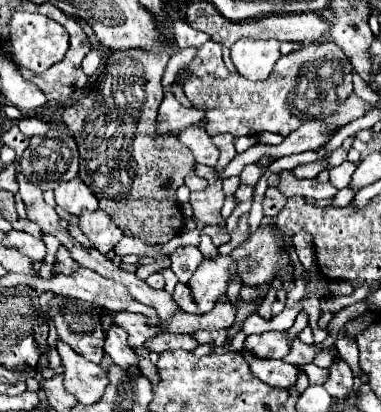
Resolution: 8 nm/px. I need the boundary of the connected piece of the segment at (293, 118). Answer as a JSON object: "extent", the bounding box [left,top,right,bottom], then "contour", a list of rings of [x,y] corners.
{"extent":[184,40,352,136],"contour":[[[208,40],[204,46],[198,48],[198,54],[190,62],[190,80],[184,84],[186,98],[204,110],[204,128],[210,136],[228,132],[232,136],[258,136],[262,132],[274,132],[280,136],[288,136],[294,132],[302,122],[314,120],[314,118],[326,118],[334,114],[342,102],[352,94],[352,66],[346,62],[346,54],[334,44],[300,44],[290,54],[282,56],[276,62],[276,68],[266,80],[252,82],[240,76],[238,72],[230,72],[222,58],[222,46],[214,40]]]}

